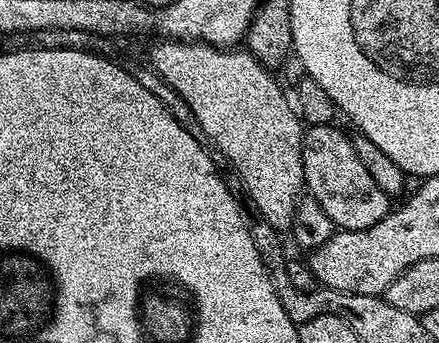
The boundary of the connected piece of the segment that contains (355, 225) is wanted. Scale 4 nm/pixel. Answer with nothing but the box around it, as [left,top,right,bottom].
[301,124,391,232]

